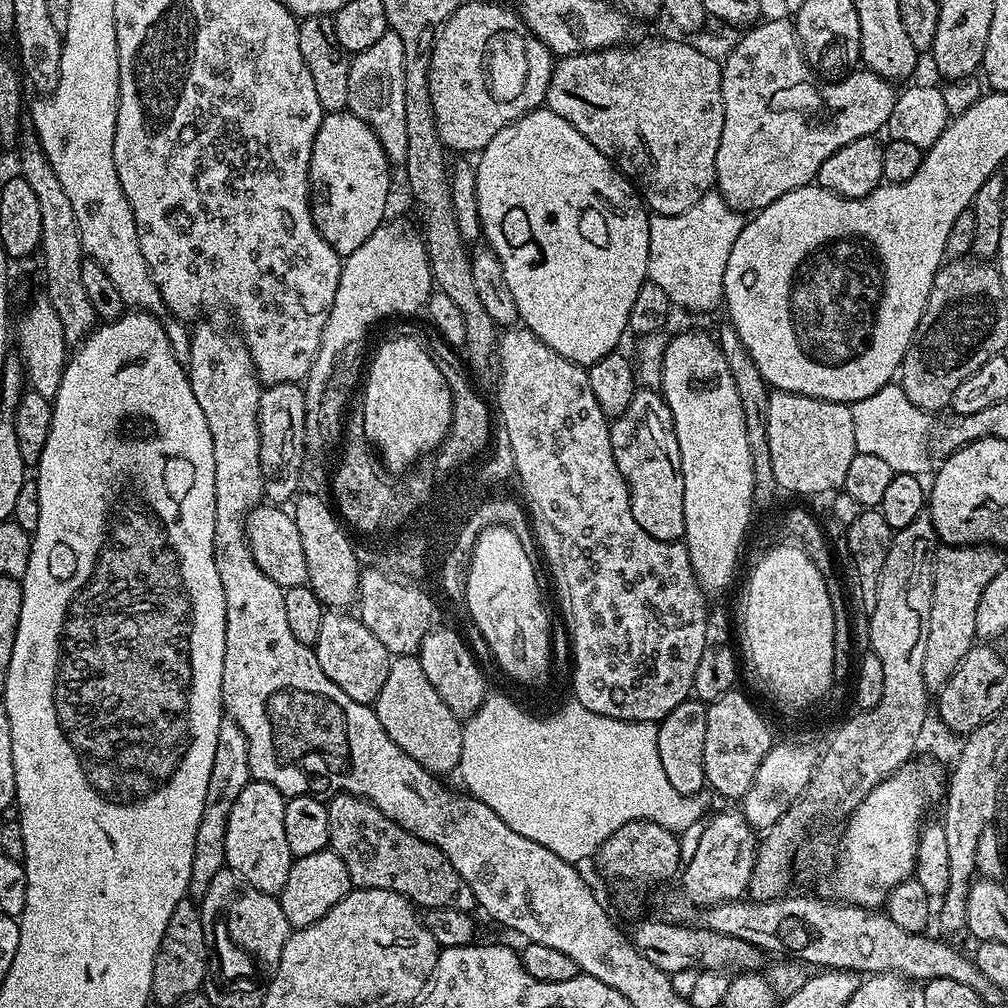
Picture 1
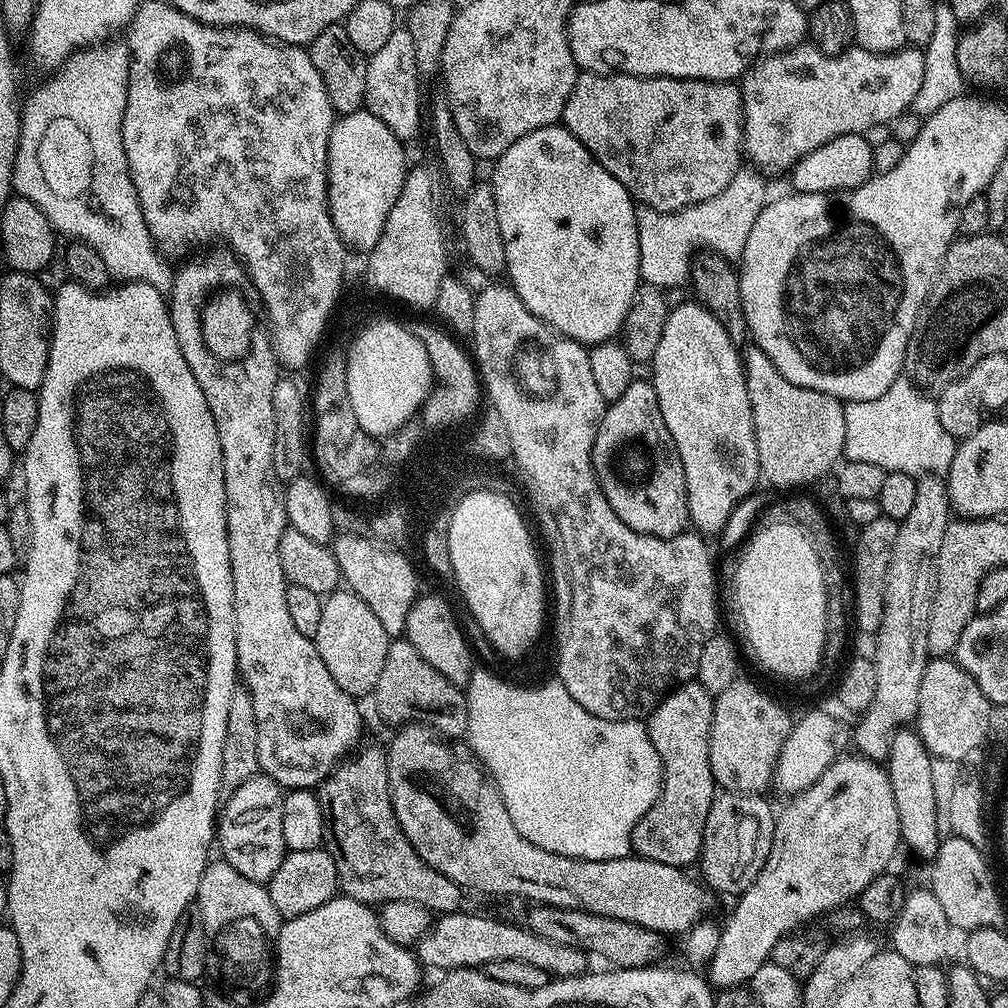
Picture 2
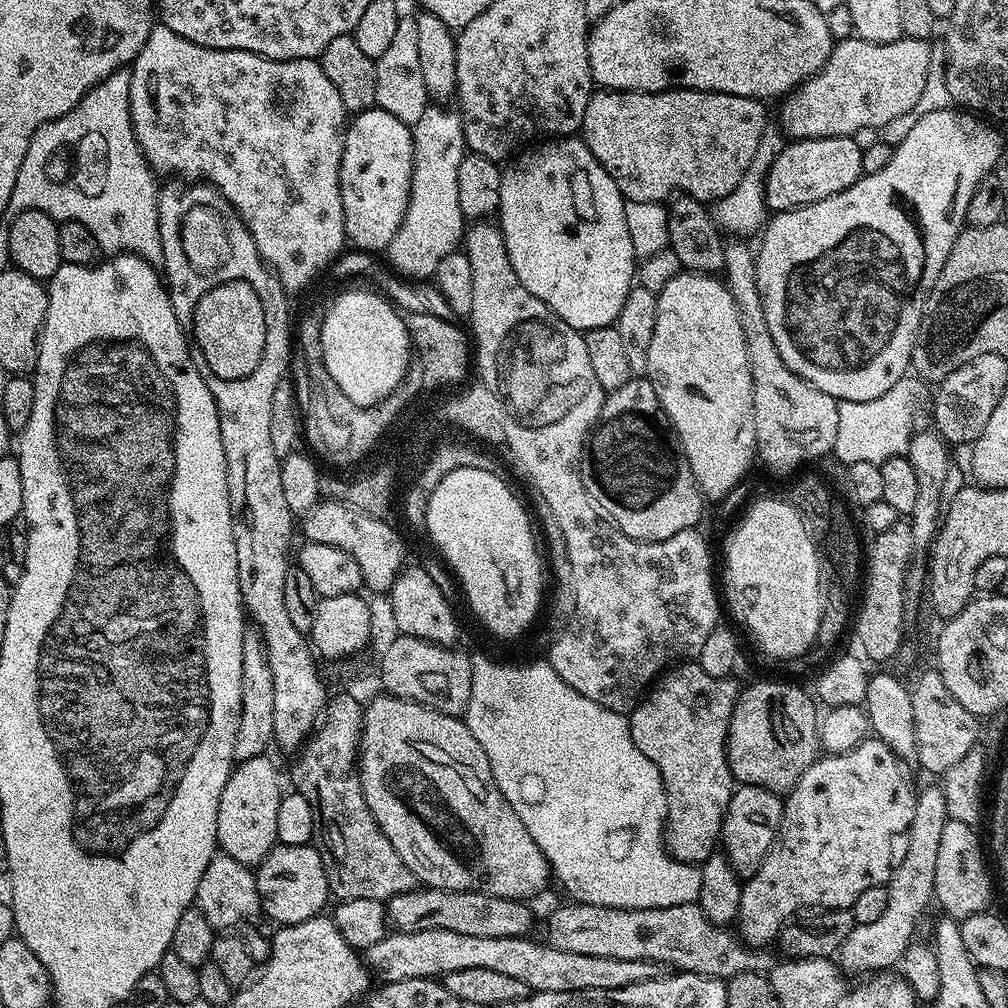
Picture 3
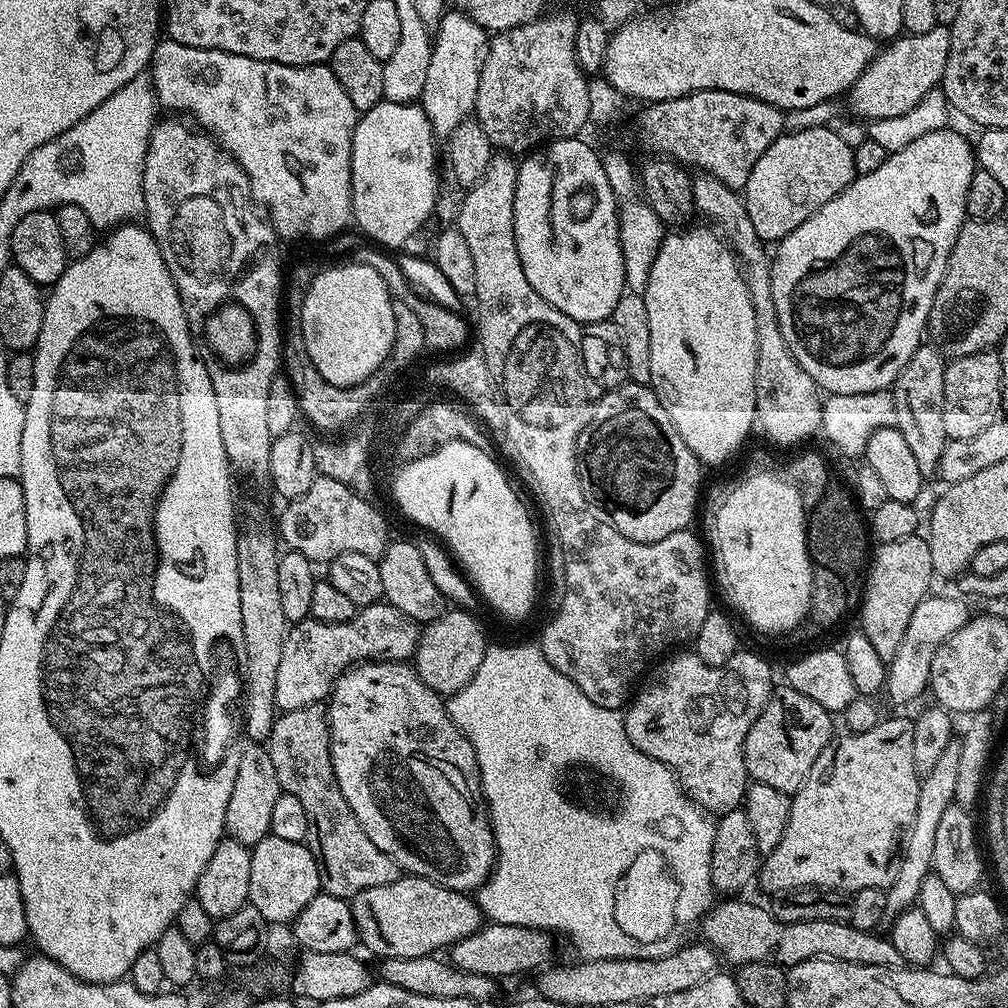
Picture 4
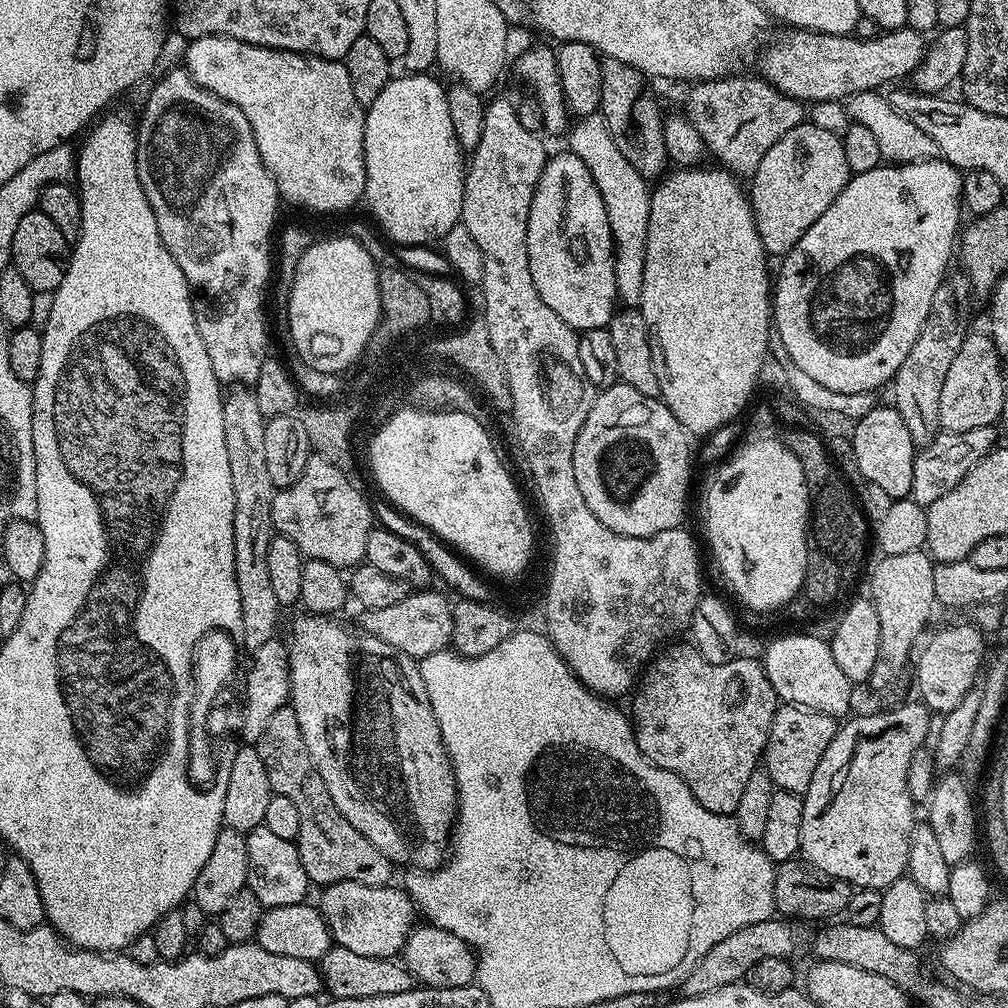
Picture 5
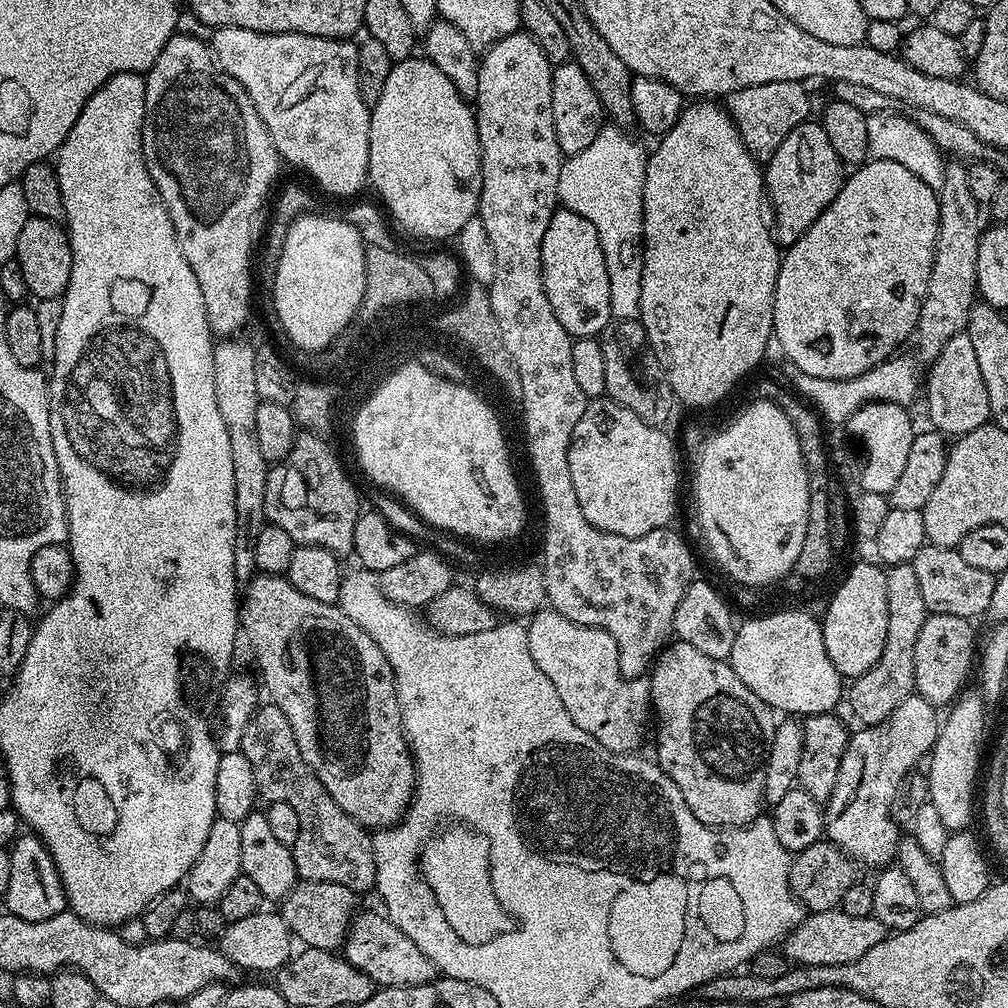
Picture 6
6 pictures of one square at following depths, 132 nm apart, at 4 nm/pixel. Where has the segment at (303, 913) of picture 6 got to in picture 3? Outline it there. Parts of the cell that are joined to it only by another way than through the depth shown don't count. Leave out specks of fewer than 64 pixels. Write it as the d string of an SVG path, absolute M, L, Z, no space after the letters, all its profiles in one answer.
M417 887L406 894L392 896L386 902L386 920L397 932L418 930L454 930L457 934L474 934L478 938L518 938L528 936L532 928L532 912L523 900L494 898L490 894L477 892L451 892L441 888Z

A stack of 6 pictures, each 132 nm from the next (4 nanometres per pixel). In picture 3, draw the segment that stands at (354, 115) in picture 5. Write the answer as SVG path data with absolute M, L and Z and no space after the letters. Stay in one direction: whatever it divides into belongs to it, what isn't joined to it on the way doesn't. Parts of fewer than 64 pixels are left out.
M153 26L150 30L150 38L146 38L146 46L142 46L142 50L132 61L130 71L132 73L130 118L138 146L153 173L181 172L185 176L183 177L185 181L203 182L218 189L236 207L236 213L240 215L258 246L258 254L276 275L285 292L289 294L300 292L303 288L310 287L323 272L327 273L333 261L346 248L342 194L340 193L340 163L344 149L346 113L342 106L342 98L338 98L338 90L334 90L330 78L326 78L319 62L316 60L271 60L246 50L207 48L174 34L174 30L163 26Z

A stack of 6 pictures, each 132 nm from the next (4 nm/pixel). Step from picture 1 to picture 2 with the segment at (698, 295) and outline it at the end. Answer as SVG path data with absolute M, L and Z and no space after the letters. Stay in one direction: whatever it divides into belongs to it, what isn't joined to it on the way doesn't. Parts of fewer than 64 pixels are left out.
M742 166L721 194L692 207L678 212L662 212L639 205L636 225L639 227L641 281L661 290L669 290L682 283L685 285L691 277L692 258L699 250L716 252L731 260L739 259L758 214L770 198L763 179L765 177L755 167Z

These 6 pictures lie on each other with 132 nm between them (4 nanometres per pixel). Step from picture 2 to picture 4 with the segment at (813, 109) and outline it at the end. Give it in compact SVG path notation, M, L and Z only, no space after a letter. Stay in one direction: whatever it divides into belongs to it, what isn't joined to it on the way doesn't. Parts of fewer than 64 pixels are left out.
M938 26L926 34L901 35L879 49L878 55L848 89L846 101L864 122L898 118L898 114L914 110L914 106L943 81L946 58L950 58L950 27Z

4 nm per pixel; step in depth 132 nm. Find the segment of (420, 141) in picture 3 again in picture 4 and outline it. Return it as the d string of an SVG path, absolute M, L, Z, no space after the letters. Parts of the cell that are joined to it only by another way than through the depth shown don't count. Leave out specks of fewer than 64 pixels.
M445 11L440 26L432 41L430 66L426 66L426 86L422 86L419 105L430 118L432 133L438 138L447 138L463 120L469 119L476 111L478 78L480 67L488 53L489 33L474 22L467 11Z

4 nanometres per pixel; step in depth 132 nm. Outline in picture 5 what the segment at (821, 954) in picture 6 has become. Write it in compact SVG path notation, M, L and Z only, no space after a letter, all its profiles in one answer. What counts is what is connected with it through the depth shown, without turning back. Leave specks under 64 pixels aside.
M773 918L766 922L754 922L742 930L734 930L734 934L722 938L718 946L706 954L706 958L699 960L692 967L692 971L682 981L682 992L686 996L706 994L709 990L718 990L718 986L739 984L745 979L750 966L762 962L762 958L782 958L783 960L795 957L795 952L809 939L803 923L791 918Z

